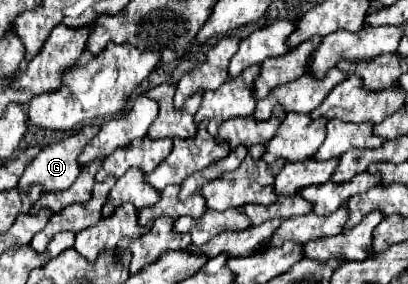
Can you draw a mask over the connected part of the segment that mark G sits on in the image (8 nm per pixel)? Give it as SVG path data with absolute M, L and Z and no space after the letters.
M73 135L45 147L21 175L19 189L23 193L29 193L35 183L43 185L43 191L67 189L81 171L77 163L81 151L81 135Z

